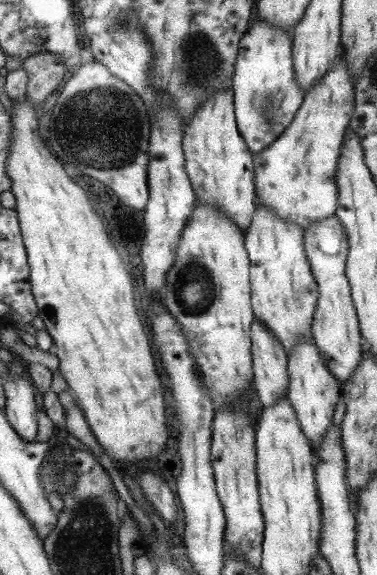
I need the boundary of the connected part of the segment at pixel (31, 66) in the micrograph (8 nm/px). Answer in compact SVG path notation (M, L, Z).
M41 52L28 56L22 67L27 71L27 98L37 107L58 88L68 71L61 55Z

